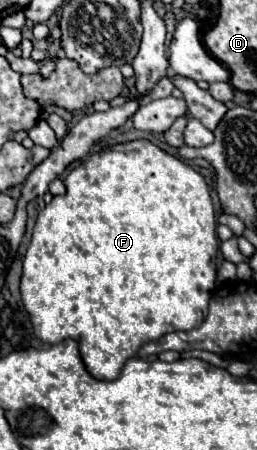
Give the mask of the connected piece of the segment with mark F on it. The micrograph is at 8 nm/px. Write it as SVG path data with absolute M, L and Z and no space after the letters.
M133 140L125 144L115 144L111 148L105 148L97 154L91 154L85 162L73 168L65 178L65 196L53 196L53 200L41 210L37 216L33 238L27 248L27 254L23 258L23 274L21 274L21 298L23 306L31 318L33 332L39 340L47 344L57 344L63 338L73 338L79 342L79 354L83 358L83 364L91 376L97 380L115 380L123 368L123 364L137 354L137 350L151 342L161 338L167 332L175 330L193 330L207 318L207 304L211 298L211 288L215 288L215 274L217 274L217 250L219 250L219 238L217 238L217 218L213 210L213 200L209 194L209 186L201 174L197 174L191 166L183 164L179 158L165 154L149 140Z

